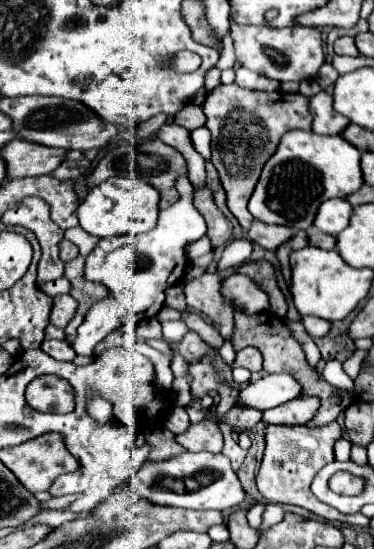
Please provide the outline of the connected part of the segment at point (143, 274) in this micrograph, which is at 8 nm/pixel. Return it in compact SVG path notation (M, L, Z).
M187 175L175 179L175 187L179 191L179 199L169 209L159 213L159 221L155 229L141 233L141 235L119 235L119 237L105 237L97 243L97 247L87 255L85 261L85 279L91 283L103 283L109 295L95 301L93 307L85 313L83 323L77 329L77 339L73 349L77 355L93 357L93 349L99 341L105 339L113 329L125 323L125 317L133 321L139 313L151 311L151 317L159 313L165 301L165 289L175 283L171 281L171 273L185 271L185 245L203 237L207 227L203 215L195 211L193 205L193 185Z

